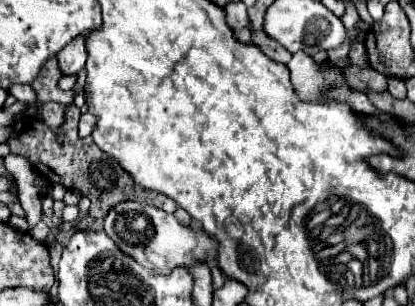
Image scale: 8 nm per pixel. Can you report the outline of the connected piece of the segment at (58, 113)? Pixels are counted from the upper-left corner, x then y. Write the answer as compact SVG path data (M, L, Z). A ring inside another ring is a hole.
M43 103L39 109L39 115L43 117L45 125L59 131L61 125L65 123L65 109L67 105L61 105L61 103Z

